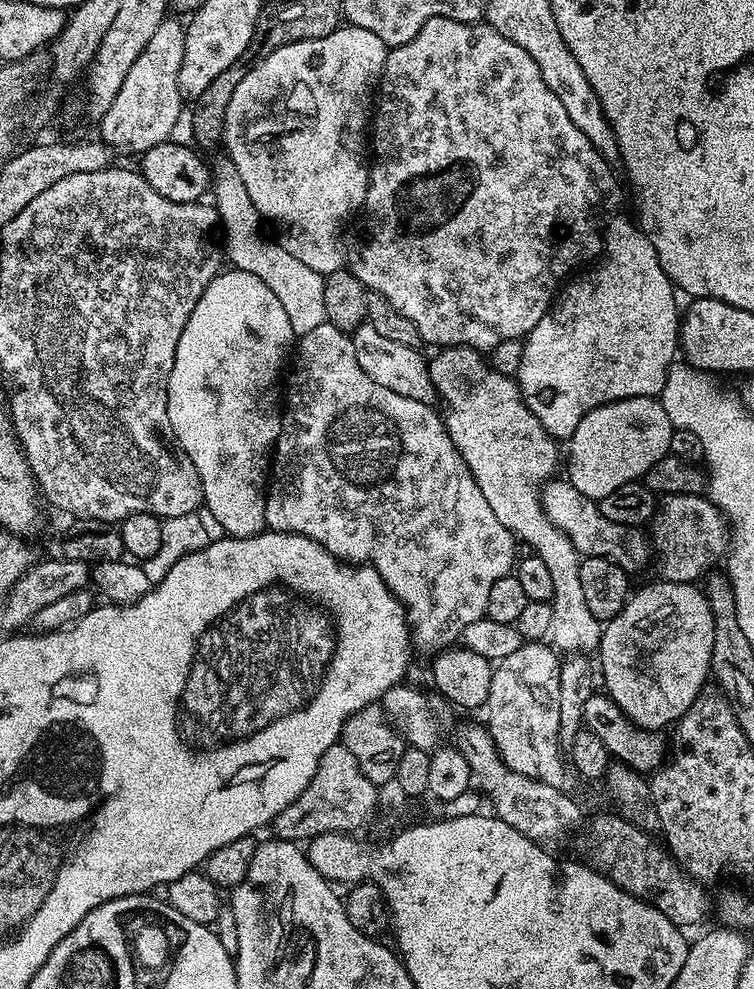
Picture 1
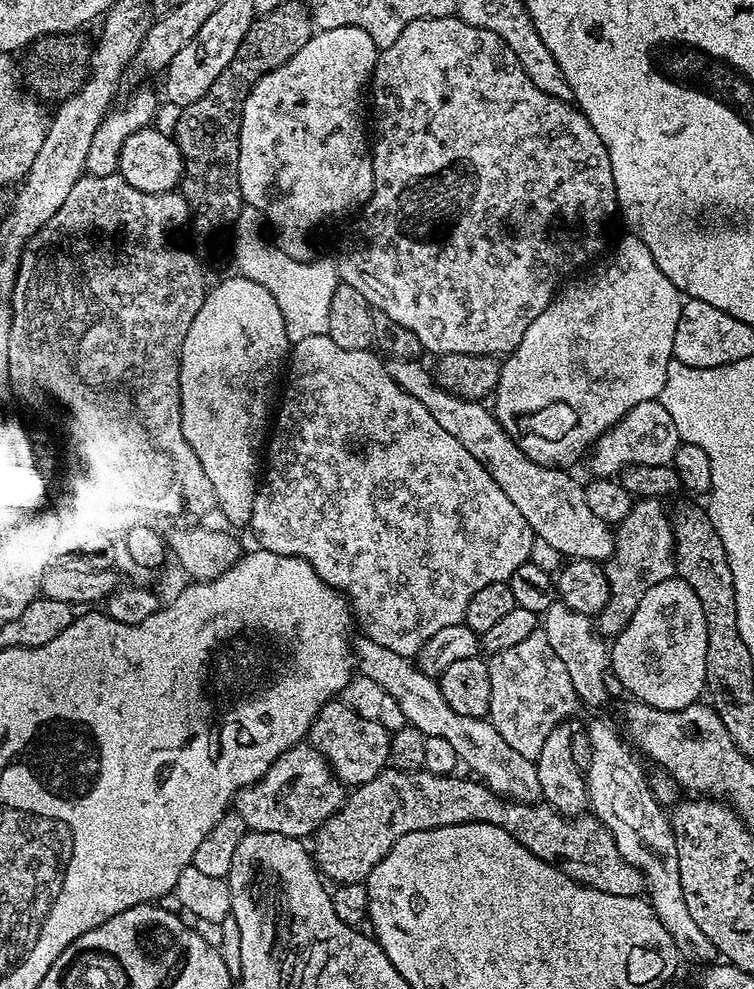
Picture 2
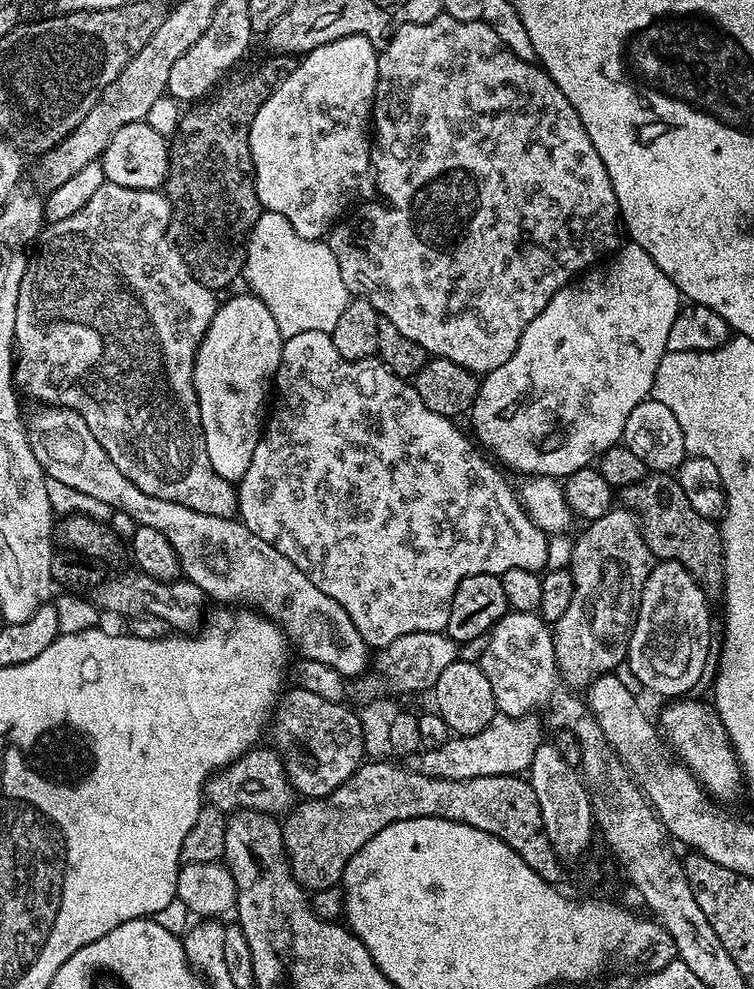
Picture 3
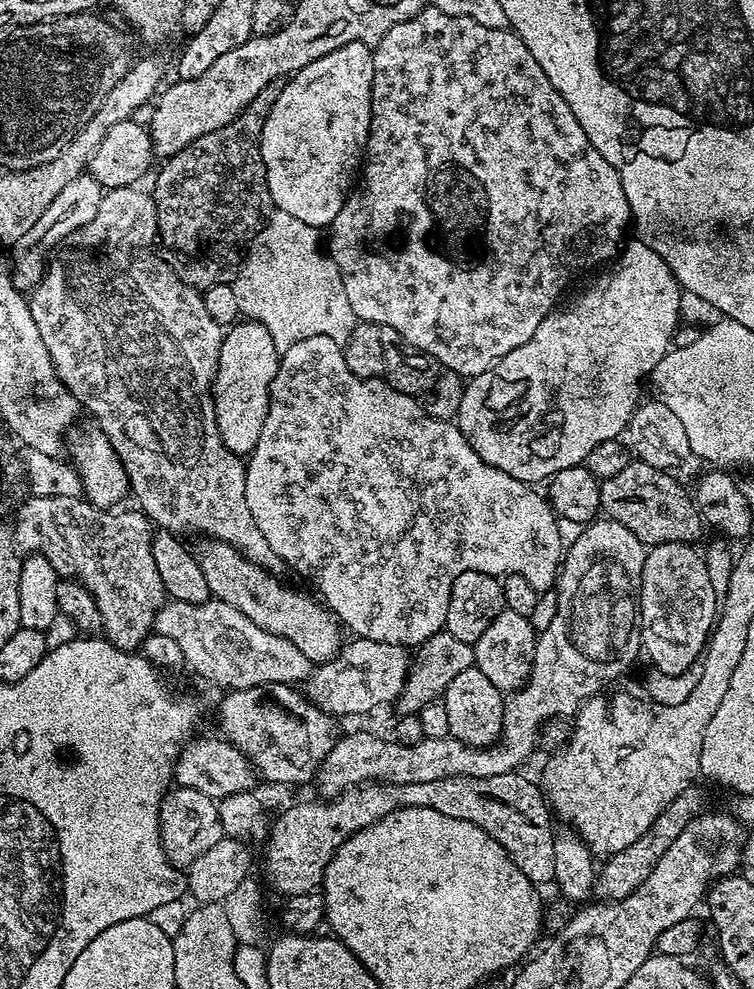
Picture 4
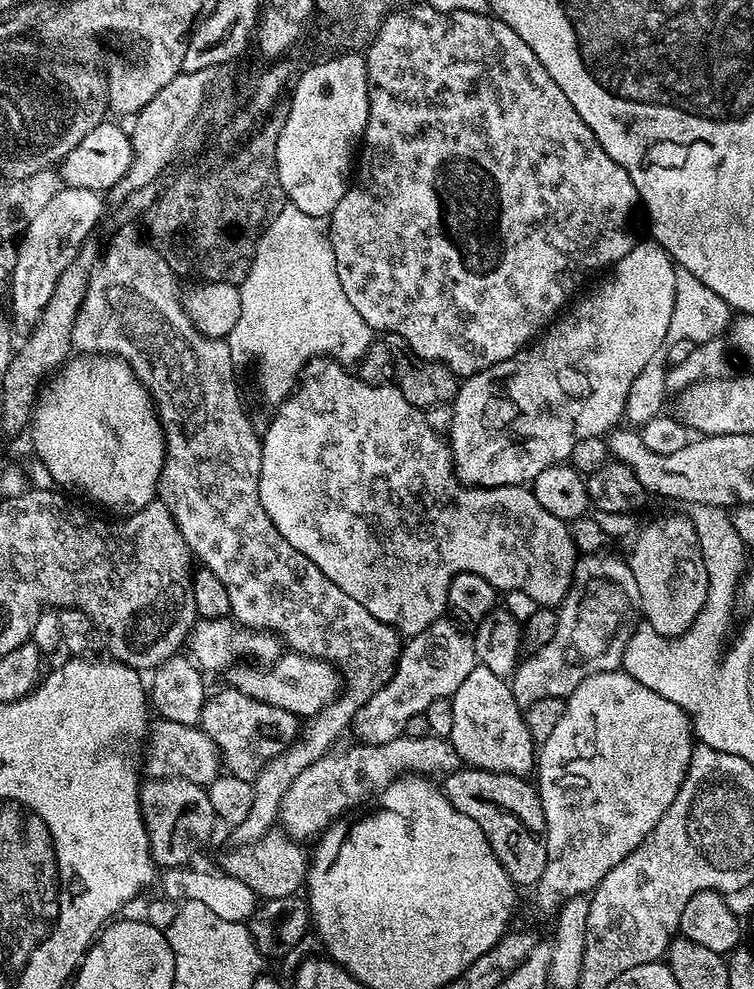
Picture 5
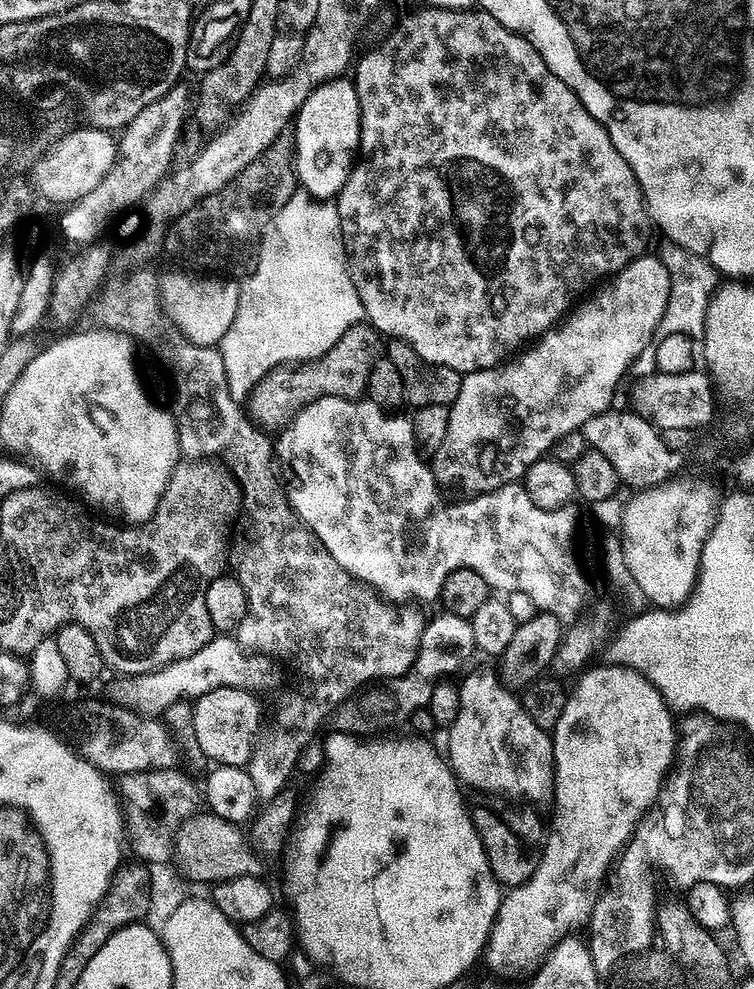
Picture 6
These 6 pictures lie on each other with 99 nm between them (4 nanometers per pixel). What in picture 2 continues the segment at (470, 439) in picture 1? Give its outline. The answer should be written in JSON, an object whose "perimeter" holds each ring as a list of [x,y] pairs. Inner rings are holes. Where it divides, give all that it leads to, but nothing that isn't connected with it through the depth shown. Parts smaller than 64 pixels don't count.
{"perimeter":[[[557,600],[544,613],[542,632],[546,636],[550,648],[554,650],[562,664],[566,666],[575,692],[583,703],[600,704],[606,698],[606,682],[602,676],[610,666],[610,654],[605,639],[596,631],[591,617],[567,607]]]}

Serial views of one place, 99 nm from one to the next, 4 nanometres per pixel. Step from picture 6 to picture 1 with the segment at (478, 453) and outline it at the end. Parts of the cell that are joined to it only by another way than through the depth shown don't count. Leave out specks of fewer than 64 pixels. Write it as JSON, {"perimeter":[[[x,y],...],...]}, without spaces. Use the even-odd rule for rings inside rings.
{"perimeter":[[[617,214],[608,221],[602,237],[602,251],[595,263],[587,269],[589,272],[585,276],[578,277],[565,292],[563,289],[555,297],[550,311],[540,319],[538,326],[534,326],[534,330],[528,332],[524,340],[522,360],[514,377],[516,384],[520,388],[520,397],[524,400],[524,404],[529,410],[532,411],[534,418],[542,424],[544,429],[553,438],[560,442],[567,441],[574,434],[579,420],[584,416],[585,412],[591,411],[592,408],[596,408],[601,404],[614,403],[616,400],[638,398],[639,396],[659,397],[662,386],[666,382],[666,374],[678,356],[678,341],[680,338],[682,316],[678,310],[676,313],[677,289],[674,287],[672,281],[668,279],[667,274],[662,270],[662,266],[658,262],[658,254],[650,242],[650,238],[644,235],[639,223],[633,217],[631,220],[630,217],[624,215]]]}

